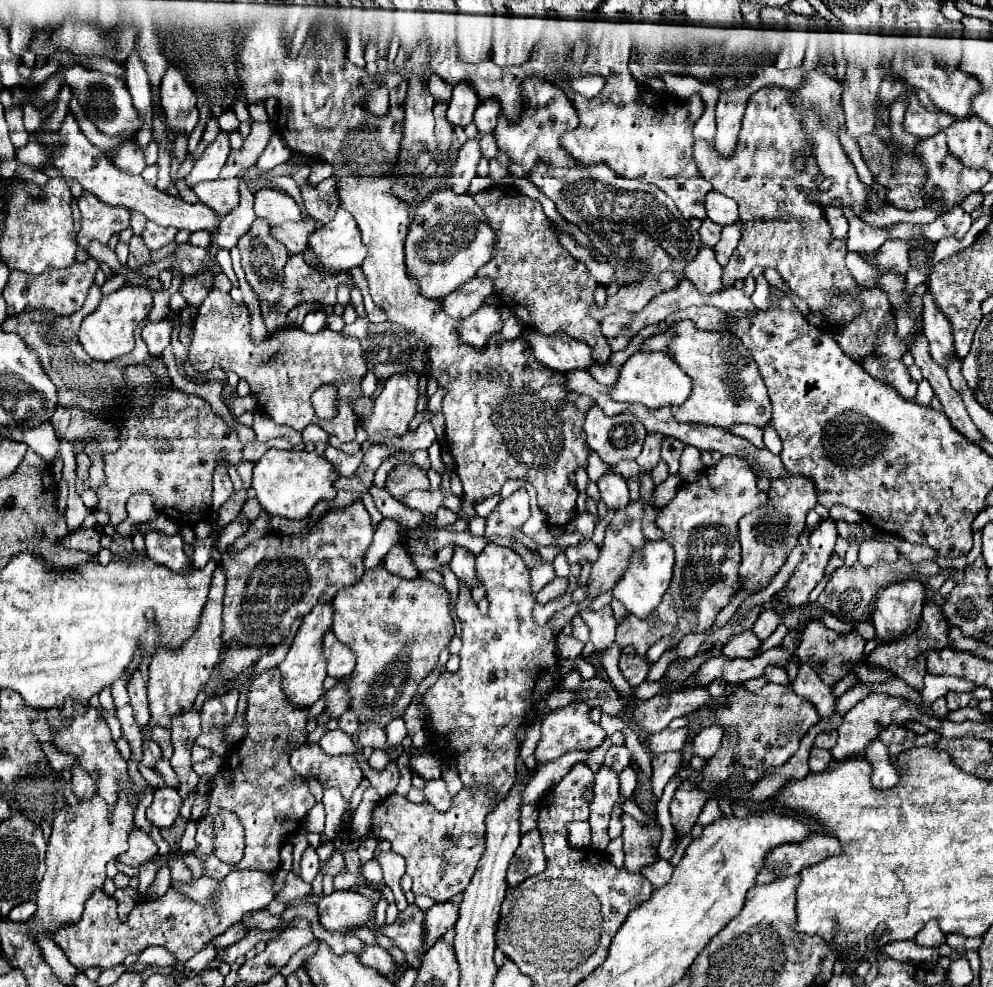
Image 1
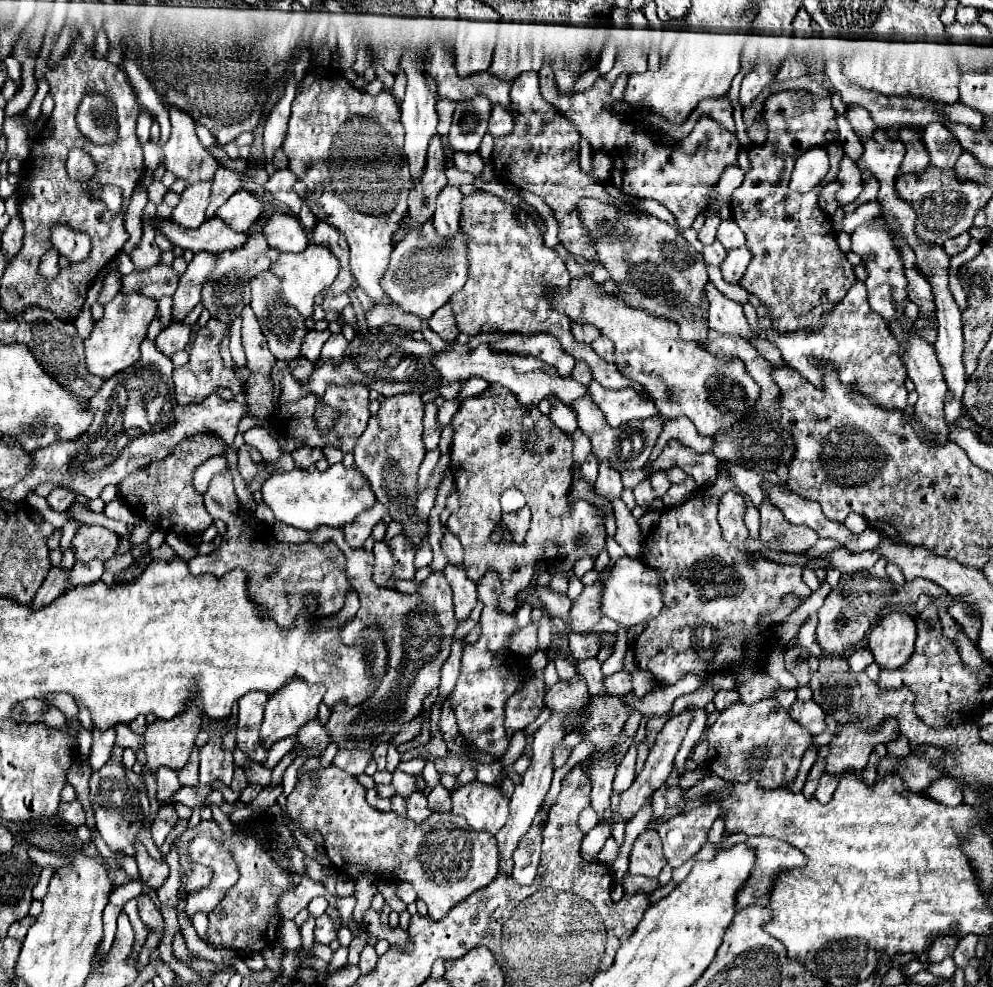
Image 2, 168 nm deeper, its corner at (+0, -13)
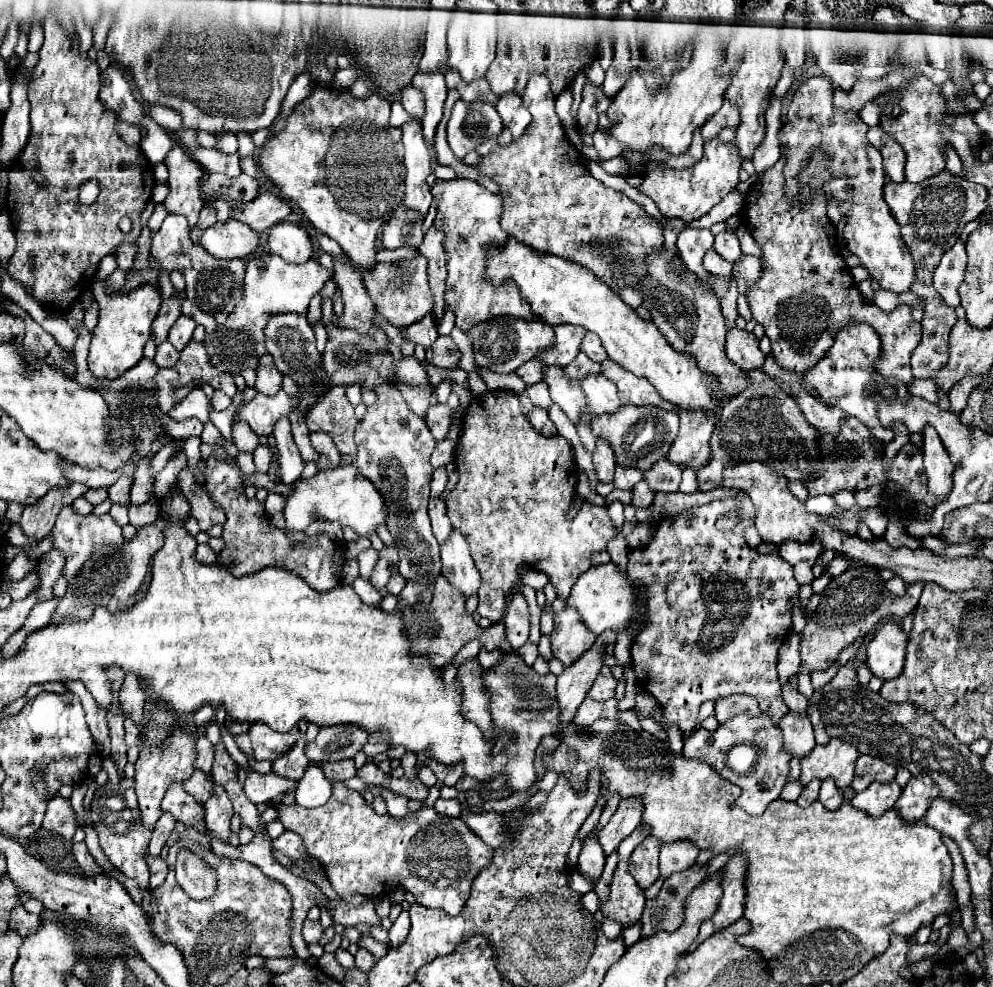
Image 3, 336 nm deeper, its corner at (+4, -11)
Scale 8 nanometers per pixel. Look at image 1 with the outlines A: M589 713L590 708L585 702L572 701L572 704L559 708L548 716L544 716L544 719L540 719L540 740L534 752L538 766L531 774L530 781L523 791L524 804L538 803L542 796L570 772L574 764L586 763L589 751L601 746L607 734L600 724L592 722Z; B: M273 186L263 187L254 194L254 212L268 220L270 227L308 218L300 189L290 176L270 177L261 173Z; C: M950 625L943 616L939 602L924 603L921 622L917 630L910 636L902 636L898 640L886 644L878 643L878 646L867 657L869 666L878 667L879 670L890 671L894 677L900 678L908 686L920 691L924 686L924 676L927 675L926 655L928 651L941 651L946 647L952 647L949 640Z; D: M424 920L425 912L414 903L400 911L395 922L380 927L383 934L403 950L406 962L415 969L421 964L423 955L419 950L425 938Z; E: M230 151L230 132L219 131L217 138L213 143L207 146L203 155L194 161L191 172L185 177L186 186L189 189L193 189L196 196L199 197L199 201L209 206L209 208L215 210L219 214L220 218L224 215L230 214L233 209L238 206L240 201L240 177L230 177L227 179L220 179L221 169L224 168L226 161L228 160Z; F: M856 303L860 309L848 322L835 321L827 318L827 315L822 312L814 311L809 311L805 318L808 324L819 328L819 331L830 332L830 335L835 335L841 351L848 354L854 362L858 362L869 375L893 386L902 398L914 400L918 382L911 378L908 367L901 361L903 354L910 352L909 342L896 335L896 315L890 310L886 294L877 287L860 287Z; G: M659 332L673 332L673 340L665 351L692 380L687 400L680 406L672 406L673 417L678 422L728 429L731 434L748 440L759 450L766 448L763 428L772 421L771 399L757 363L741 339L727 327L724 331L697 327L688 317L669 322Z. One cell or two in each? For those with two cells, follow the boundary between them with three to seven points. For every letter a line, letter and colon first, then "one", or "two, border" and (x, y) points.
A: two, border (588, 751), (571, 750), (563, 753), (556, 759), (538, 763)
B: two, border (272, 186), (285, 191), (294, 200), (299, 207), (302, 218)
C: one
D: one
E: two, border (219, 179), (200, 181), (191, 188)
F: one
G: two, border (762, 428), (751, 423), (735, 423), (728, 429)

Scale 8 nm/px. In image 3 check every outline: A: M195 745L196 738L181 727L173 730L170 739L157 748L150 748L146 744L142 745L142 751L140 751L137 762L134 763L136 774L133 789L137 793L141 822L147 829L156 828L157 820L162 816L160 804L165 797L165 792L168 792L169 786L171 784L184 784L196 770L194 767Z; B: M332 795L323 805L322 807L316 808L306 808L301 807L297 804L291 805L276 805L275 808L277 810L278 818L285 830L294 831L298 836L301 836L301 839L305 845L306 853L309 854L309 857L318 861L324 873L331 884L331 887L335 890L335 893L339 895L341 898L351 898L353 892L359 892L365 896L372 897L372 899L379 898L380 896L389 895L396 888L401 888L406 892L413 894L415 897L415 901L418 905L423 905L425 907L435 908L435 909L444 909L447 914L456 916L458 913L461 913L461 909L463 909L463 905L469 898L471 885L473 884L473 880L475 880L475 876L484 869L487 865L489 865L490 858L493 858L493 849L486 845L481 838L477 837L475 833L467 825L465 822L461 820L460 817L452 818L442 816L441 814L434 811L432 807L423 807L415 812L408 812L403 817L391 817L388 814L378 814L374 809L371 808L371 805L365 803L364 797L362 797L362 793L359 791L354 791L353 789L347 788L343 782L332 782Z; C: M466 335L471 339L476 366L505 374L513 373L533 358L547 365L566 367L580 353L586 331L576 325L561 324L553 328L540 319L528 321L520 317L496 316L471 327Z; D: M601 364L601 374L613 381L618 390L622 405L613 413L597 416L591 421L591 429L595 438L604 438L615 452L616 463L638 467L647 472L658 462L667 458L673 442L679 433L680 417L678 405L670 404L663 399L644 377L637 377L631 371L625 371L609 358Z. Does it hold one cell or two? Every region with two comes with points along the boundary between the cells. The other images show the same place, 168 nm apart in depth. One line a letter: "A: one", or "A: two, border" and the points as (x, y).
A: one
B: one
C: two, border (554, 328), (552, 343), (540, 351), (534, 358)
D: two, border (622, 404), (655, 404), (660, 408), (677, 412)

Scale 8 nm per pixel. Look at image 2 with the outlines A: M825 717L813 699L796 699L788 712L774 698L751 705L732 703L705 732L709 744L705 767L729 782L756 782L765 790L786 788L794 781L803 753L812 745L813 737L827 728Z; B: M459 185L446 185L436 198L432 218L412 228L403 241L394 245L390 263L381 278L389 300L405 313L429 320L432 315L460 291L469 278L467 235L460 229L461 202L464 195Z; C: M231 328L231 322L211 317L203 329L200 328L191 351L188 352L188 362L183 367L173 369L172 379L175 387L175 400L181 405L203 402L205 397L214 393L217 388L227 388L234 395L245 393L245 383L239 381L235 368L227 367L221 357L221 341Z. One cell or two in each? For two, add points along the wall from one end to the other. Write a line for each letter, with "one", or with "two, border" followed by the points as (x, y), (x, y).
A: two, border (788, 711), (800, 723), (813, 736)
B: two, border (432, 217), (433, 226), (446, 238), (455, 234), (459, 227)
C: one

